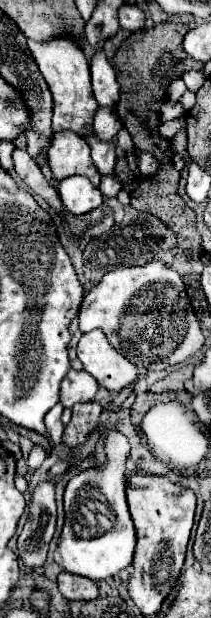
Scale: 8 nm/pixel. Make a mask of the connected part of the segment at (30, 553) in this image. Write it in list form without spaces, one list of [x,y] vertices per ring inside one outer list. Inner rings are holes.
[[[43,481],[33,489],[25,527],[17,537],[17,549],[27,567],[41,567],[55,533],[55,483]]]

